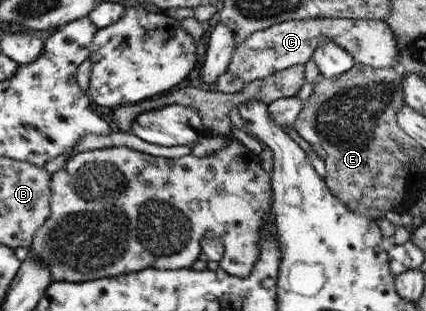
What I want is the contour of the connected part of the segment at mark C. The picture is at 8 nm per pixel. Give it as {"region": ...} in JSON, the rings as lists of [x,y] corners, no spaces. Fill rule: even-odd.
{"region":[[[316,18],[284,20],[253,32],[236,45],[226,71],[230,72],[230,76],[238,76],[242,84],[246,85],[294,64],[304,64],[311,58],[316,45],[326,40],[344,49],[355,63],[366,64],[372,68],[399,67],[396,39],[384,21]]]}

